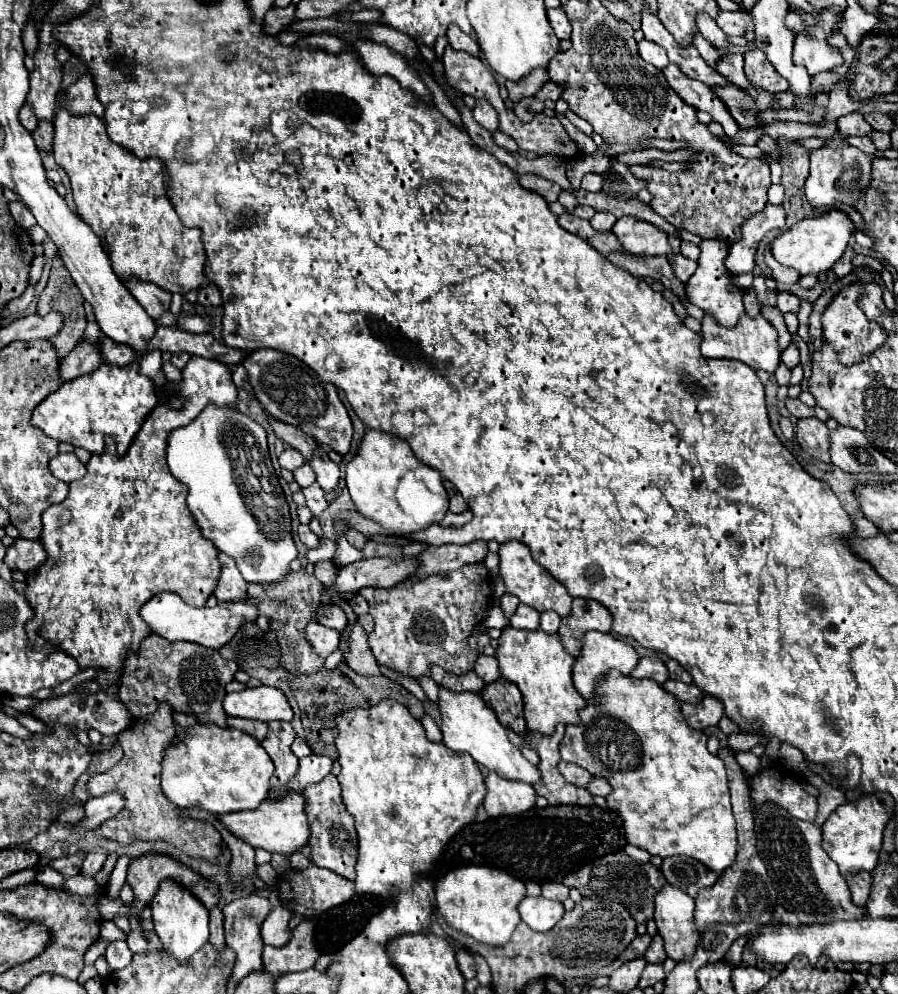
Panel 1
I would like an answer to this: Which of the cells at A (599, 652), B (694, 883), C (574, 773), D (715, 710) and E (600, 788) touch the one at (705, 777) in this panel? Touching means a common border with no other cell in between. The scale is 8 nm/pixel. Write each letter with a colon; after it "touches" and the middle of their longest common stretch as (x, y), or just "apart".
A: touches (602, 675)
B: touches (694, 858)
C: touches (579, 766)
D: touches (686, 720)
E: touches (607, 781)

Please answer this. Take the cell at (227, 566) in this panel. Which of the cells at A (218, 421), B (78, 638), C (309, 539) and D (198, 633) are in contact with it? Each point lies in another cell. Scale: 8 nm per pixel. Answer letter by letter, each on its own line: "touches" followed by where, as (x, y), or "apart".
A: touches (235, 565)
B: touches (219, 571)
C: apart
D: touches (233, 600)

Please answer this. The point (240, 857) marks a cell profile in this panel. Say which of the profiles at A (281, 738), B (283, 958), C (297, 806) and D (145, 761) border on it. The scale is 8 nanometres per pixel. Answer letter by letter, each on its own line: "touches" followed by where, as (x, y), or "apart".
A: apart
B: apart
C: touches (235, 834)
D: touches (204, 820)

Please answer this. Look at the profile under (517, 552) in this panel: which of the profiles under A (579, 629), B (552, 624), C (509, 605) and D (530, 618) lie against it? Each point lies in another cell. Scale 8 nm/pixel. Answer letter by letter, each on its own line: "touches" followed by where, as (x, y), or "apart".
A: touches (570, 609)
B: touches (552, 610)
C: touches (514, 594)
D: touches (531, 606)

